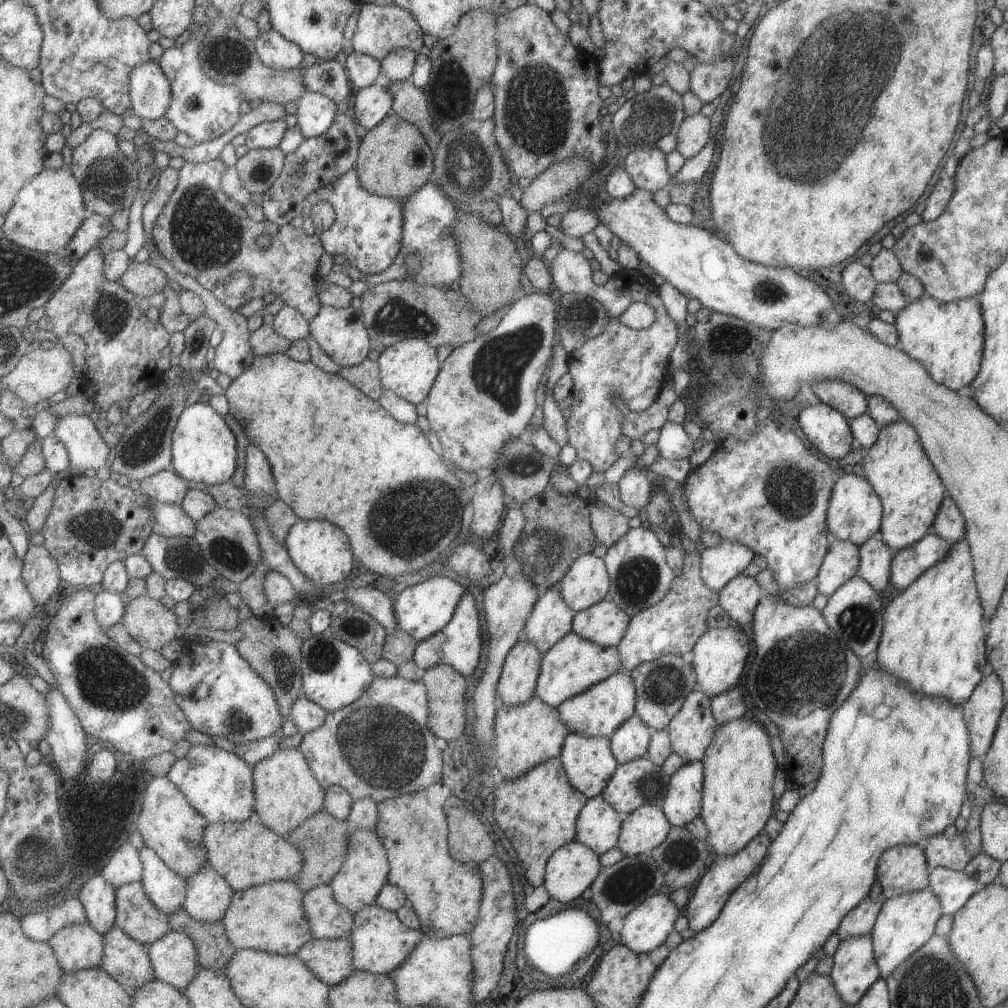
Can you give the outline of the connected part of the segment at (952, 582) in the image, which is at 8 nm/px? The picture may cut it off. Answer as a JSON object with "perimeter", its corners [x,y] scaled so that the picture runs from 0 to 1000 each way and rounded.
{"perimeter":[[[958,535],[950,536],[942,541],[938,551],[926,562],[919,563],[908,575],[899,581],[894,589],[887,592],[878,603],[875,605],[876,619],[875,619],[875,630],[869,643],[869,656],[871,662],[876,662],[883,670],[890,672],[893,676],[896,676],[906,687],[914,688],[915,689],[931,690],[938,692],[943,695],[946,699],[953,699],[953,697],[961,692],[962,687],[967,683],[967,680],[976,672],[977,661],[979,661],[979,652],[977,647],[975,630],[975,610],[974,603],[972,600],[971,590],[968,586],[968,579],[966,578],[966,565],[964,563],[964,554],[962,553],[962,546]]]}

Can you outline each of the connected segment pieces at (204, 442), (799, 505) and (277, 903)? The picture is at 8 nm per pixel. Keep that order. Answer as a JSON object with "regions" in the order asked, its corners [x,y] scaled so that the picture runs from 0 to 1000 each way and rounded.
{"regions":[[[[194,399],[184,404],[173,427],[173,464],[184,476],[213,482],[231,474],[235,466],[235,433],[209,401]]],[[[754,415],[746,434],[733,437],[722,433],[712,438],[707,450],[697,460],[687,463],[676,479],[684,508],[693,524],[711,528],[715,535],[742,542],[759,554],[773,583],[786,584],[809,574],[818,552],[822,529],[818,513],[828,477],[823,461],[809,453],[785,427],[777,421]]],[[[273,874],[245,884],[234,884],[221,915],[231,938],[278,947],[295,947],[312,931],[302,891],[304,885],[293,874]]]]}

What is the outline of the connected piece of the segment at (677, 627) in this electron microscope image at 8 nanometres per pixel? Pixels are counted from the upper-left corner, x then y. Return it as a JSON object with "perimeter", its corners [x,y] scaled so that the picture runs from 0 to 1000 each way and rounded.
{"perimeter":[[[682,538],[676,562],[675,568],[669,570],[662,587],[650,599],[623,615],[622,625],[610,642],[617,667],[624,667],[637,657],[649,656],[661,649],[680,649],[687,645],[691,634],[701,625],[701,605],[712,599],[712,589],[697,577],[694,549]]]}

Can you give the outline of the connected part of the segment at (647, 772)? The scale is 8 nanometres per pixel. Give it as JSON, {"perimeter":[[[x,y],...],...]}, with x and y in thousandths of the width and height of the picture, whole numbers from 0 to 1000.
{"perimeter":[[[636,751],[612,758],[595,789],[606,802],[609,802],[618,811],[636,799],[644,798],[655,801],[664,773],[665,771],[658,766],[655,760],[648,758],[642,751]]]}

